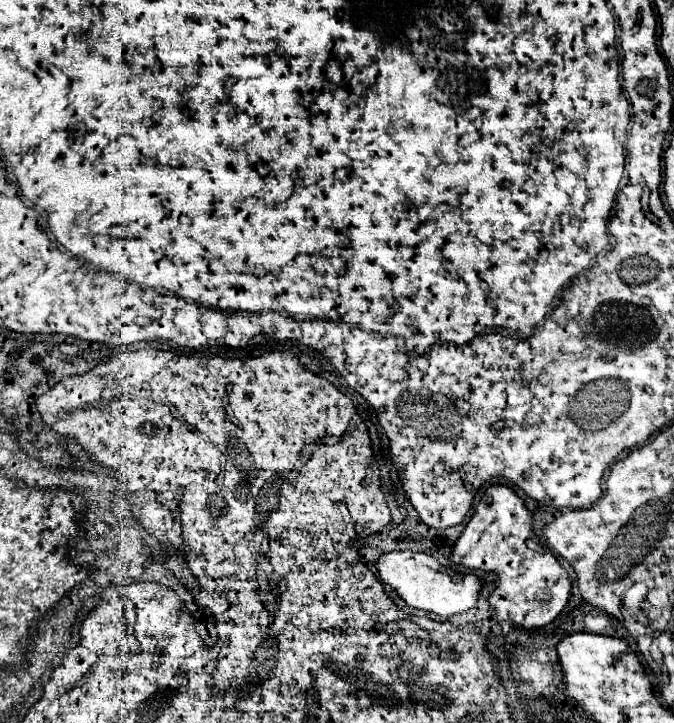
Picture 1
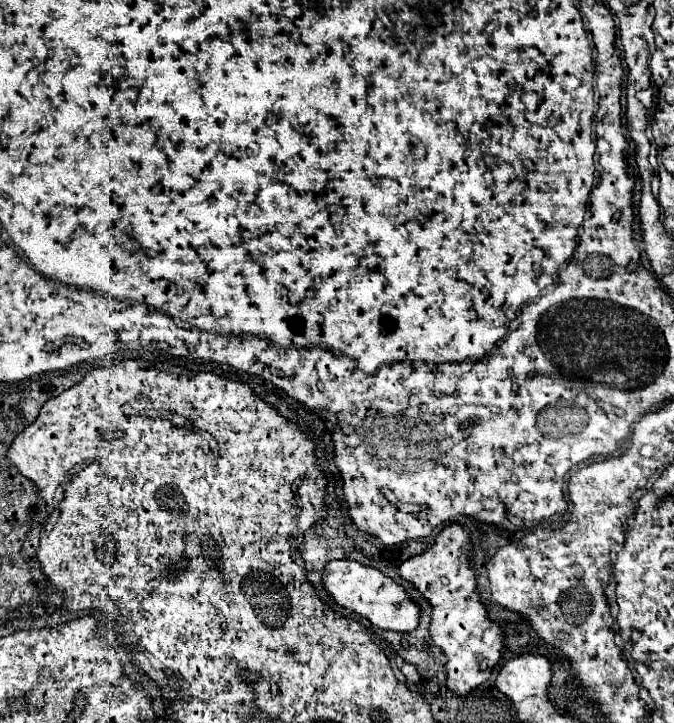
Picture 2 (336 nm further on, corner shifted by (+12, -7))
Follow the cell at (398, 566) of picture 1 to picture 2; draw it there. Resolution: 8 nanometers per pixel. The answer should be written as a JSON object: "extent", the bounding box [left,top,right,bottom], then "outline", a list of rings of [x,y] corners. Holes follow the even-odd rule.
{"extent":[322,560,420,632],"outline":[[[332,560],[324,566],[322,574],[326,594],[344,610],[354,612],[358,618],[368,620],[372,626],[394,632],[412,632],[418,626],[420,608],[414,604],[402,586],[392,578],[384,576],[380,570],[362,566],[352,560]]]}

